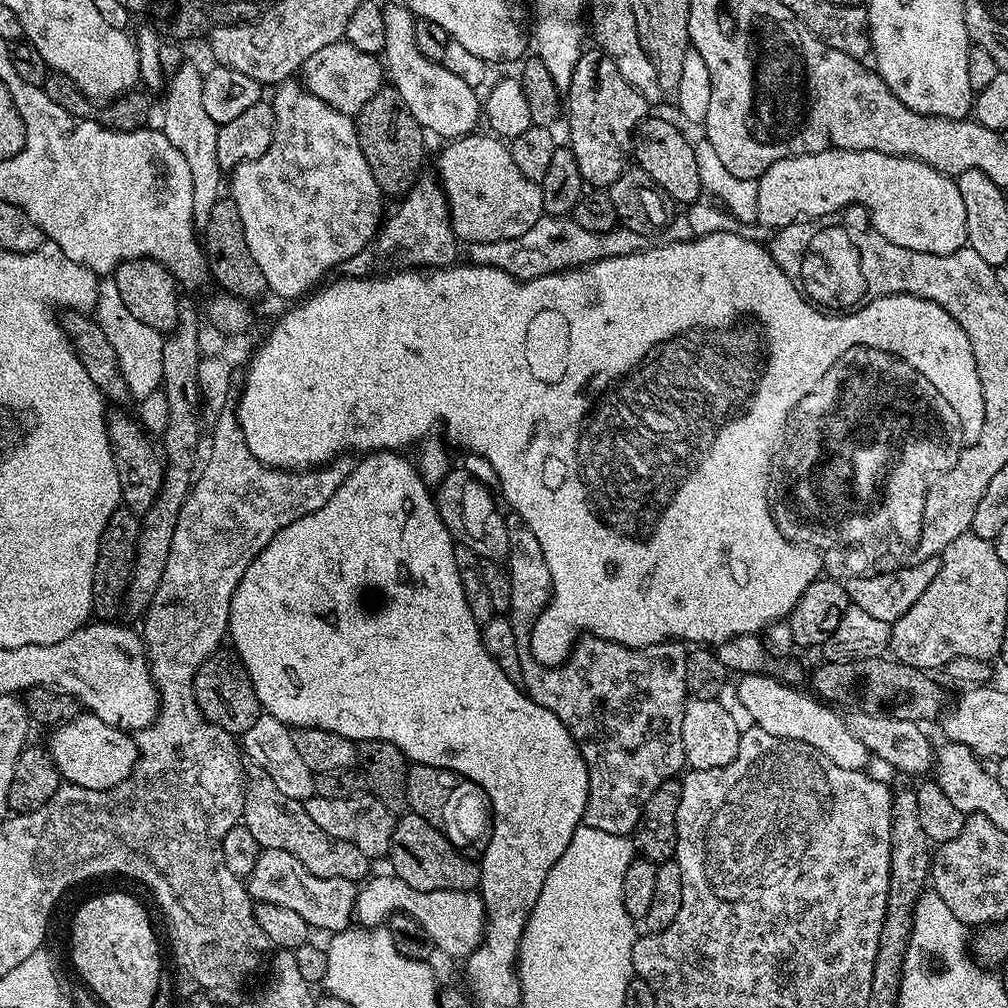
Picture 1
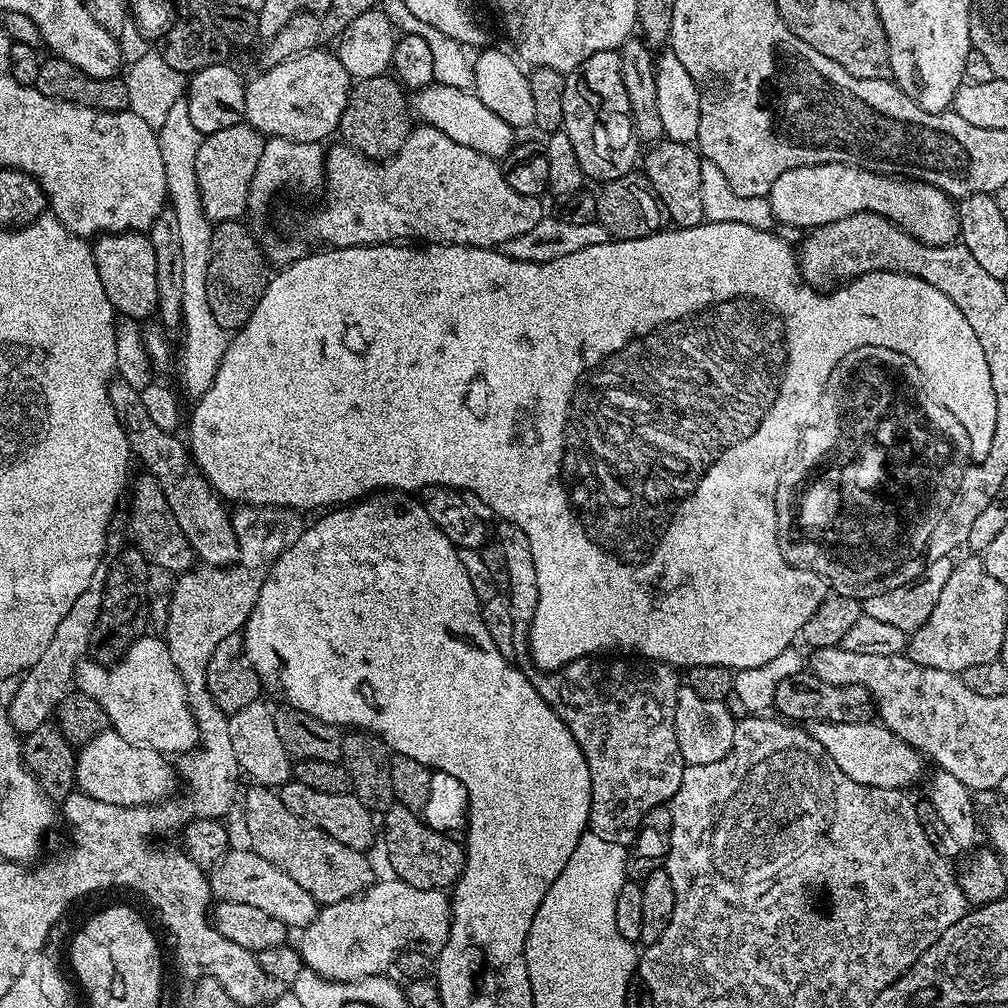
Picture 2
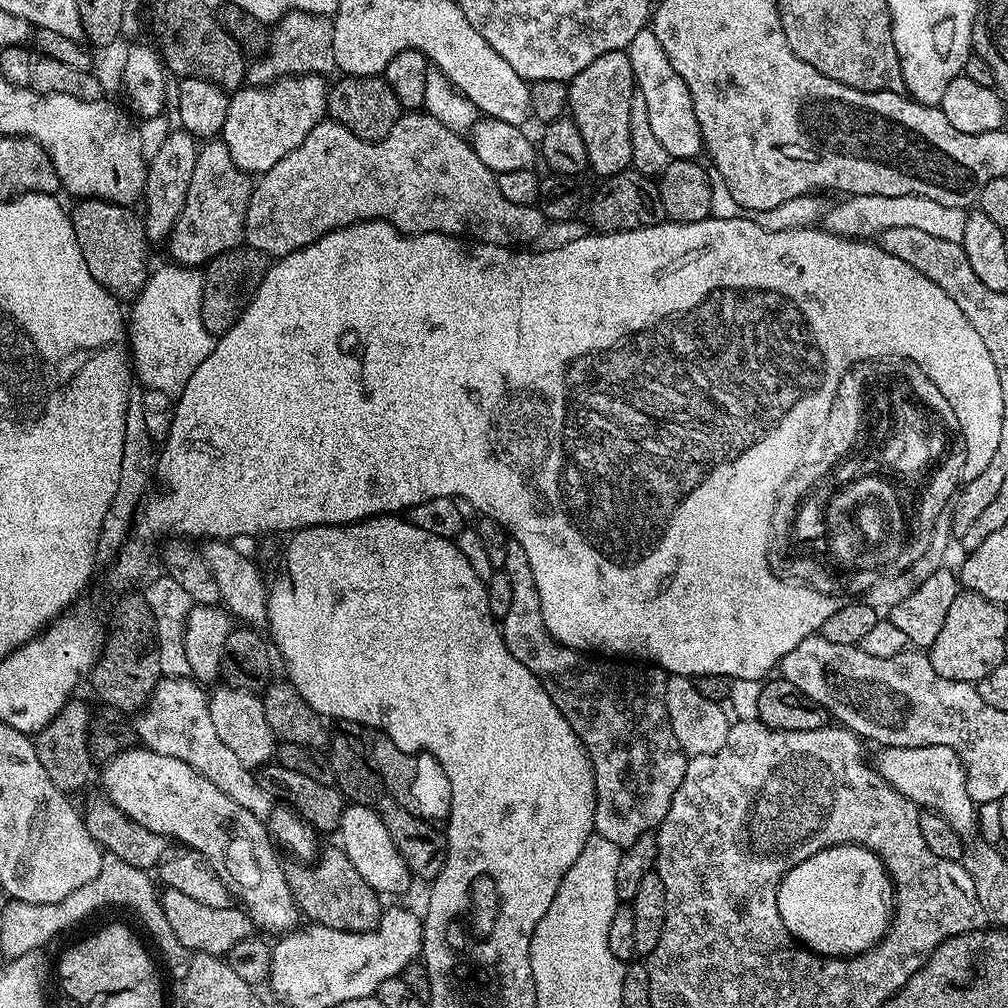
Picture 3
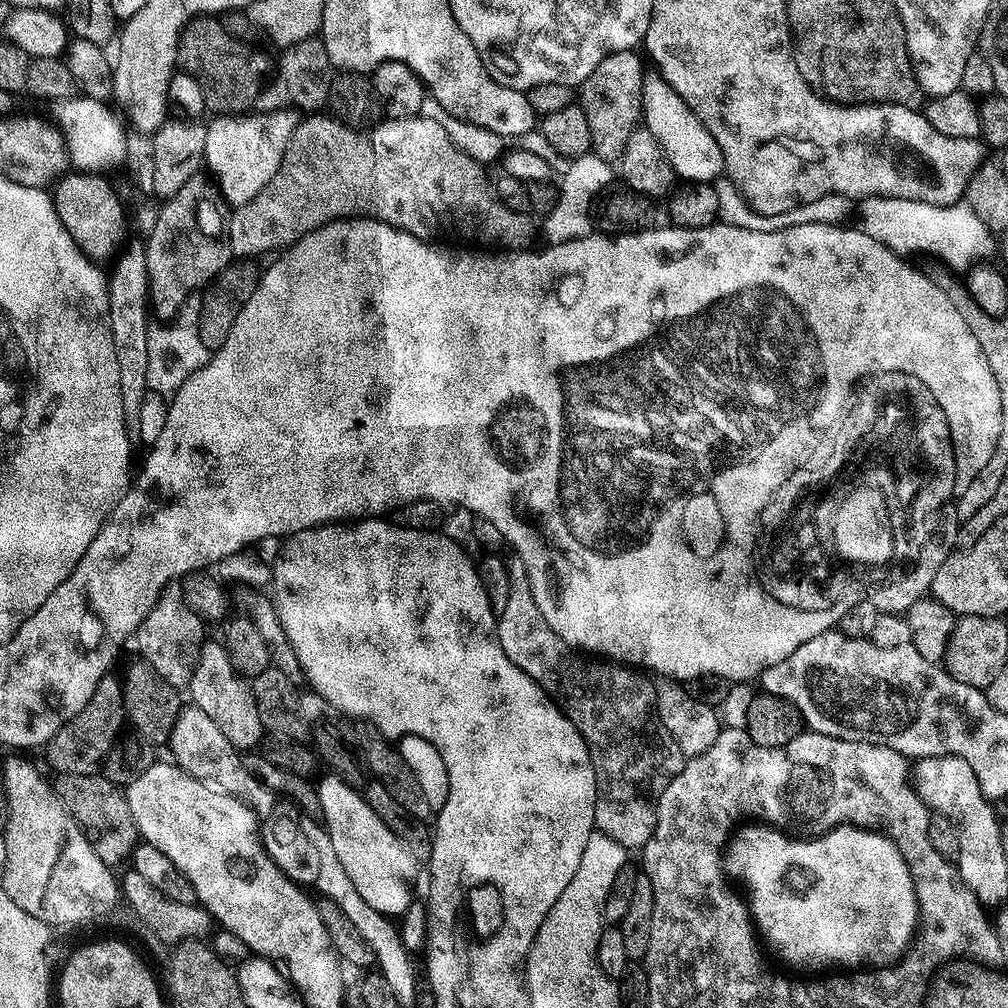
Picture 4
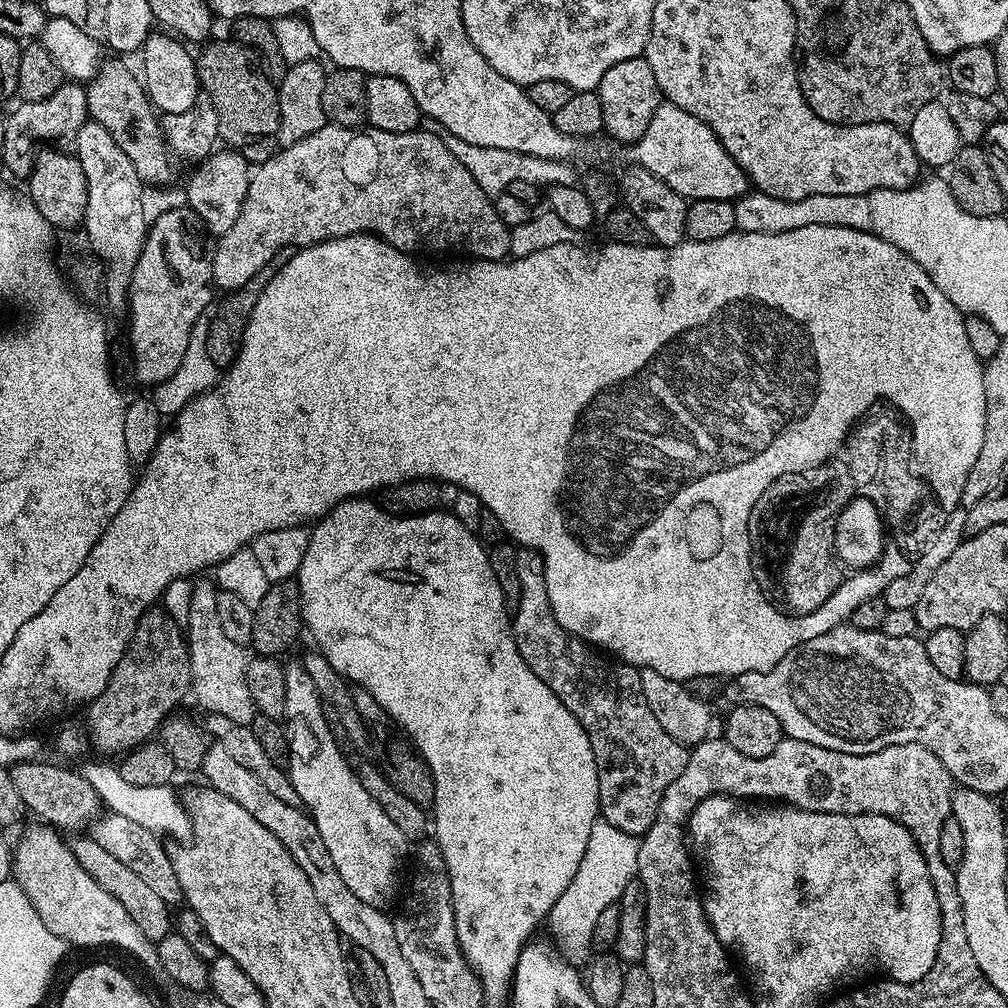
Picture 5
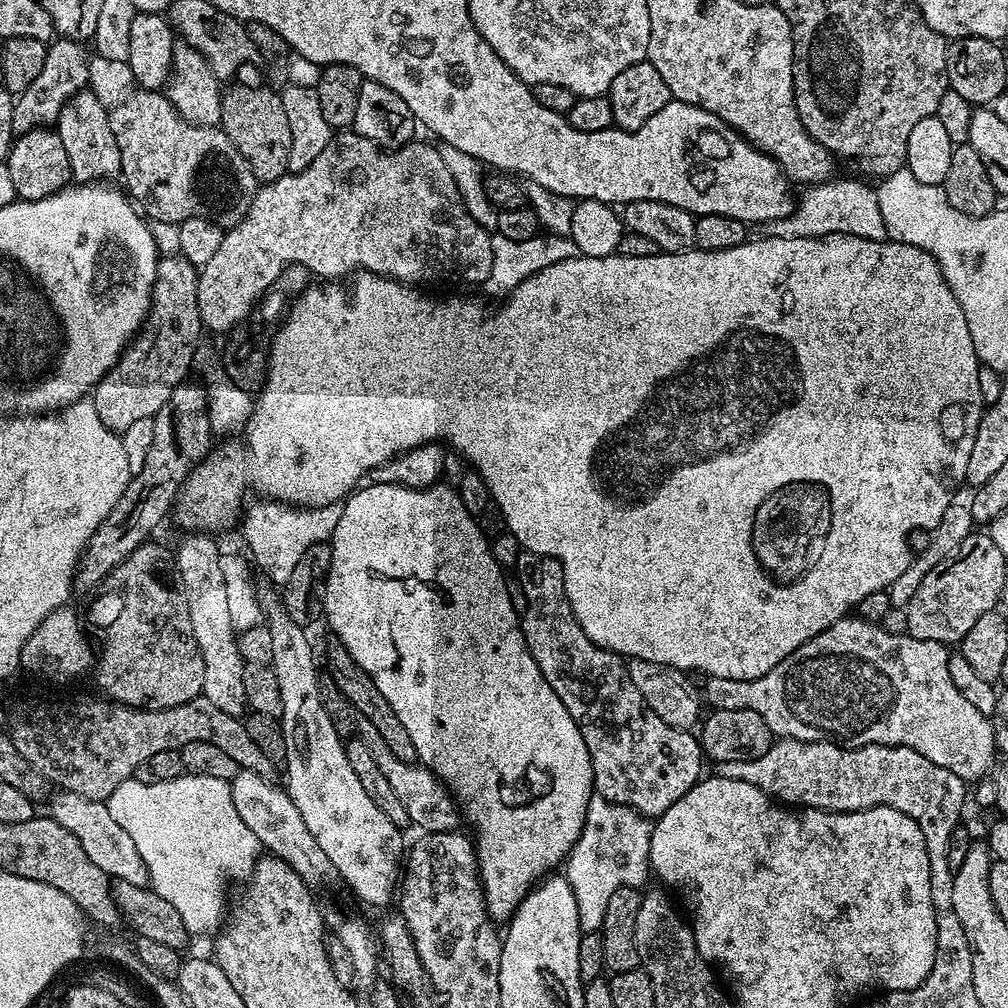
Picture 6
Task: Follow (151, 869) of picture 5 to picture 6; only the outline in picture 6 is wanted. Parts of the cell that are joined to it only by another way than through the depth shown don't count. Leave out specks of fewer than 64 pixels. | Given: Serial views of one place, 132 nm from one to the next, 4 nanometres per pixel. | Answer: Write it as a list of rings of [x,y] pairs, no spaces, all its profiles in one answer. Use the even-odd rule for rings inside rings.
[[[63,790],[55,793],[57,796],[51,797],[52,809],[50,815],[58,822],[58,826],[64,826],[74,838],[78,838],[78,846],[86,852],[86,858],[98,866],[112,880],[121,880],[131,884],[149,883],[148,868],[142,862],[142,854],[138,854],[138,848],[134,846],[134,838],[114,822],[110,814],[107,803],[102,800],[91,800],[82,798],[82,794],[74,794]]]

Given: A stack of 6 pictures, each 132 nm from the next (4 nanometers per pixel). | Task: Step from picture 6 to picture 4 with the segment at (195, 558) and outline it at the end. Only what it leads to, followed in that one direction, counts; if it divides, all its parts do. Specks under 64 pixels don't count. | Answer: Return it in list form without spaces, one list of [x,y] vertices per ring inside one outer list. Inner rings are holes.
[[[211,638],[204,640],[193,672],[190,692],[191,703],[202,709],[214,721],[214,726],[218,726],[218,730],[222,730],[222,734],[226,734],[228,741],[238,750],[243,749],[243,744],[245,749],[252,750],[261,743],[265,731],[262,718],[258,718],[258,706],[254,702],[252,685],[237,672],[227,647],[221,641],[219,644]]]

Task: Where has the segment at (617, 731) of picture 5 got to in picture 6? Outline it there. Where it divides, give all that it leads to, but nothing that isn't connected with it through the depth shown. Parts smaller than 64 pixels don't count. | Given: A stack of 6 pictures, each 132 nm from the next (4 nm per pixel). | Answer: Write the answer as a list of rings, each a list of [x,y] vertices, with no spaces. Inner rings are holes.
[[[521,551],[514,575],[524,592],[522,611],[519,613],[524,641],[534,662],[538,662],[538,670],[542,670],[542,678],[546,678],[546,682],[550,682],[550,690],[562,698],[562,706],[566,706],[570,718],[574,718],[582,734],[582,742],[586,742],[586,750],[590,750],[595,795],[633,808],[649,818],[670,810],[670,806],[674,806],[674,802],[678,802],[678,798],[682,798],[682,794],[689,792],[701,779],[702,749],[699,739],[691,731],[666,726],[666,722],[662,722],[662,718],[646,706],[642,694],[638,694],[638,686],[634,686],[630,678],[625,657],[590,642],[578,618],[574,618],[574,610],[566,598],[562,566],[553,556]]]

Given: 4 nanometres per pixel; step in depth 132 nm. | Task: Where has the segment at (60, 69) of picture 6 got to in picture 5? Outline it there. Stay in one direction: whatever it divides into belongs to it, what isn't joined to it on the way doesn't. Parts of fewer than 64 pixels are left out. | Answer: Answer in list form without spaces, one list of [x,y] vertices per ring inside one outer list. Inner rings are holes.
[[[65,82],[58,86],[58,90],[54,90],[54,94],[50,94],[50,98],[42,98],[38,102],[20,102],[17,105],[12,116],[7,117],[6,146],[2,149],[2,156],[5,166],[14,175],[27,178],[41,146],[60,142],[56,140],[72,142],[76,139],[79,128],[89,119],[88,90],[83,83]]]

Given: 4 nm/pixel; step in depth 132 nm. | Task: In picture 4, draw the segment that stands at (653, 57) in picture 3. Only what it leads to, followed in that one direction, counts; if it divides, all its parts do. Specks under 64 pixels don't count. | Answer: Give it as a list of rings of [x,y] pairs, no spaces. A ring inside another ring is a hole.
[[[648,74],[644,78],[644,111],[642,120],[654,134],[658,146],[666,154],[670,166],[676,172],[681,181],[693,184],[712,184],[725,175],[722,150],[718,150],[718,142],[698,122],[694,110],[674,94],[674,90],[664,81],[659,74]]]

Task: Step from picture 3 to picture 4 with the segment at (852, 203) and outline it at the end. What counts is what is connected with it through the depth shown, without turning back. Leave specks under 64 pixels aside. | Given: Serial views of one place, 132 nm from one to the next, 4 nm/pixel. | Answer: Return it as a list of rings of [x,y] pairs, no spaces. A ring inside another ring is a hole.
[[[866,196],[859,201],[858,227],[870,238],[882,242],[890,250],[901,256],[911,257],[911,252],[925,252],[928,256],[937,256],[944,260],[948,268],[973,267],[988,252],[990,229],[984,225],[982,218],[970,210],[967,202],[934,206],[930,202],[914,202],[889,196]]]

